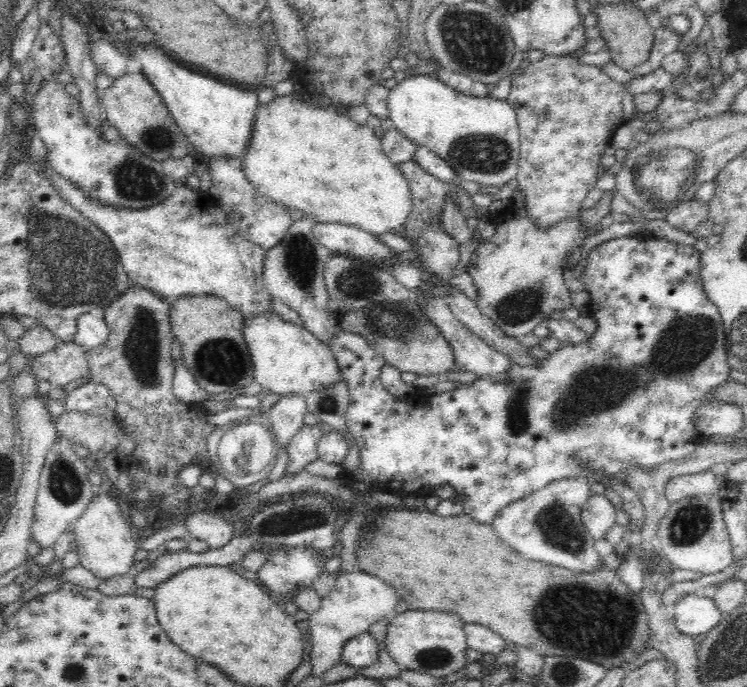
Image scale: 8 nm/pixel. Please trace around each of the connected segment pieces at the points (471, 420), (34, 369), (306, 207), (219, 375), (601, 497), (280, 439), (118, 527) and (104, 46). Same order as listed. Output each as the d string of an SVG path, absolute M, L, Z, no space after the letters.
M648 233L622 236L616 240L610 240L597 246L589 252L587 263L582 277L582 289L590 295L590 313L597 321L597 329L588 342L582 344L565 343L548 358L538 360L536 366L520 366L513 363L508 368L506 383L500 384L489 378L477 376L471 385L456 384L456 388L430 394L426 392L414 392L404 398L392 396L380 382L380 370L387 364L382 356L376 352L368 341L356 333L340 329L329 342L329 348L341 370L341 376L348 385L349 401L345 423L347 431L352 434L356 446L360 449L361 467L363 480L369 486L377 486L381 490L394 491L397 494L411 496L431 495L432 490L442 483L448 483L454 487L456 498L462 502L463 514L471 516L476 522L490 524L492 518L497 516L498 510L511 502L520 500L535 490L544 488L549 482L560 480L572 475L588 477L590 484L600 483L600 480L609 476L622 477L627 480L625 468L632 463L642 469L653 469L666 461L680 461L694 453L698 447L698 435L693 425L694 411L705 400L706 394L729 379L731 371L728 365L728 353L726 353L726 333L722 326L722 318L718 308L707 298L702 277L700 277L700 252L693 246L670 242L660 239Z
M59 341L52 350L30 357L27 369L38 381L48 380L54 386L62 387L88 376L89 362L82 345Z
M294 94L275 96L269 103L259 105L254 114L254 132L250 136L250 144L246 146L246 154L242 155L241 164L245 176L260 194L270 198L273 202L283 205L288 210L299 210L304 213L305 218L312 218L316 223L341 223L346 224L379 237L384 233L401 234L406 229L408 216L411 214L413 204L409 193L406 178L398 171L396 164L392 163L384 154L381 138L376 136L374 129L368 125L361 125L346 116L338 116L332 107L314 108L306 102L297 100Z
M190 296L169 301L172 334L181 346L184 366L208 393L231 392L255 382L248 345L242 336L244 316L216 296Z
M591 494L582 505L582 522L594 540L605 536L615 523L616 507L604 494Z
M284 394L266 412L272 423L273 437L277 449L287 449L292 436L303 426L302 418L308 412L305 397L299 394Z
M97 490L94 500L72 526L72 531L75 534L73 547L79 554L79 564L90 570L96 578L106 580L112 576L133 575L136 562L134 554L139 543L138 533L118 507L116 497Z
M99 38L91 42L90 56L96 65L97 72L107 74L113 79L126 73L126 61L128 56L120 53L115 43Z

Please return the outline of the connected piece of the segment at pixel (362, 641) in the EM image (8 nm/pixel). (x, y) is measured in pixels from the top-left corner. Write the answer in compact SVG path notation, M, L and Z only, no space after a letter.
M362 633L346 642L342 652L342 664L362 669L379 660L377 641L370 633Z

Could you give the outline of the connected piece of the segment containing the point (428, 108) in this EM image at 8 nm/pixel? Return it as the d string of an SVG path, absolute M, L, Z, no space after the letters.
M419 74L408 75L395 85L388 94L387 105L388 117L392 119L393 126L408 137L408 140L429 148L439 158L446 160L458 175L458 182L477 182L481 186L494 186L501 189L512 179L517 179L521 158L520 134L516 113L507 99L494 99L491 95L470 96L454 90L432 74Z

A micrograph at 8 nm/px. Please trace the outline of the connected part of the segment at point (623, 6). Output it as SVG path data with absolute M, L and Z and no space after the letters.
M620 2L620 4L598 4L591 12L597 14L599 18L594 34L598 34L606 39L606 46L610 52L611 60L619 67L631 71L637 64L642 64L653 45L654 31L644 14L644 10L636 8L634 2Z

